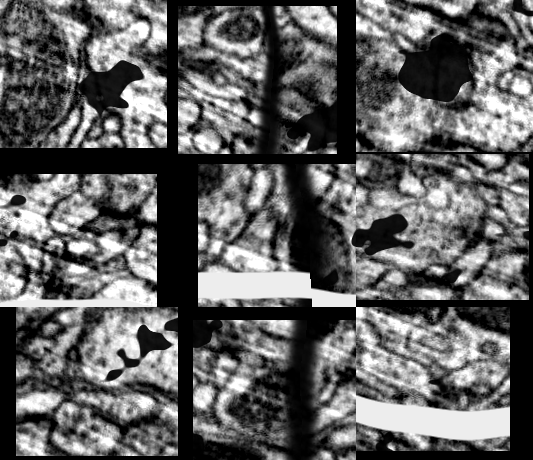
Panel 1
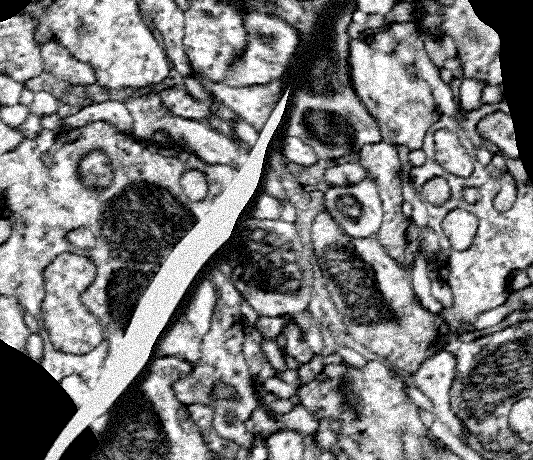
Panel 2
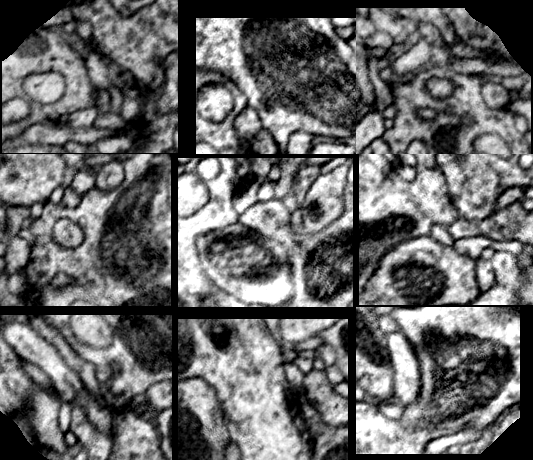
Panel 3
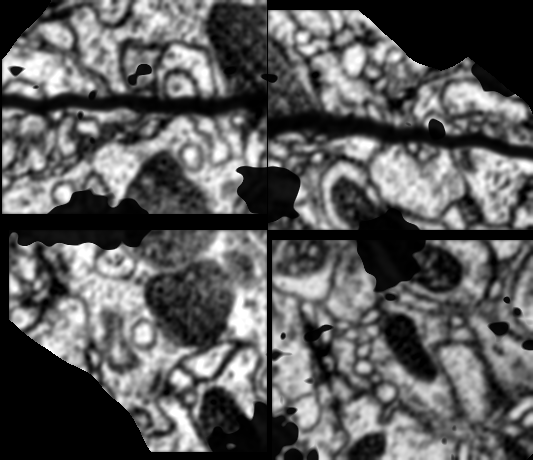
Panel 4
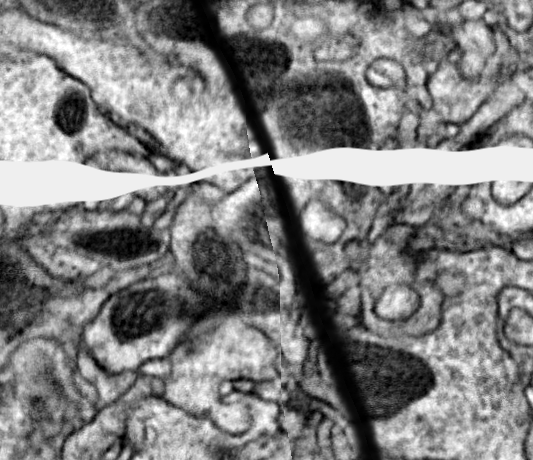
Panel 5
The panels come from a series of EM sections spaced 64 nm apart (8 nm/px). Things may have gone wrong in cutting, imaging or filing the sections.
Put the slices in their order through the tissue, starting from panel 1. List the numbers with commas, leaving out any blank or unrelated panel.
1, 2, 4, 5, 3

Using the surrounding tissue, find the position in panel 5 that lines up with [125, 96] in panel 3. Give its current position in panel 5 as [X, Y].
[444, 236]

